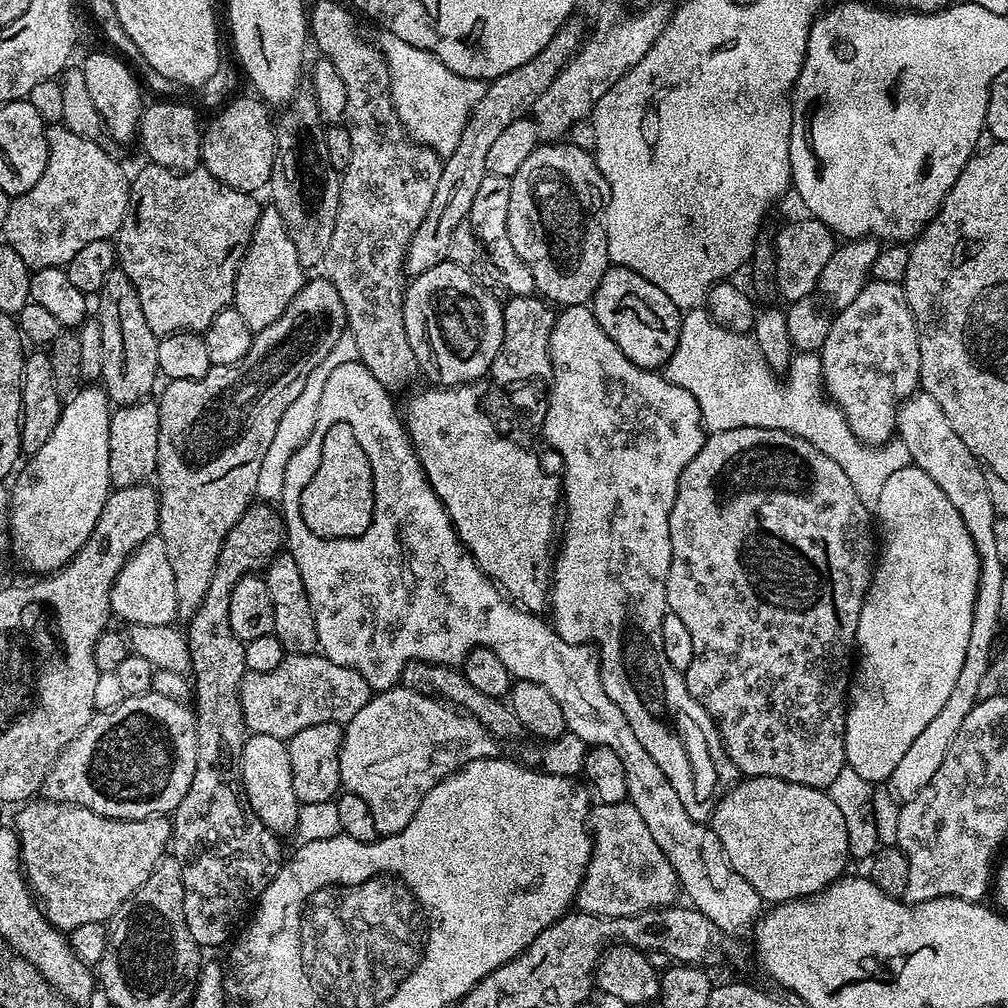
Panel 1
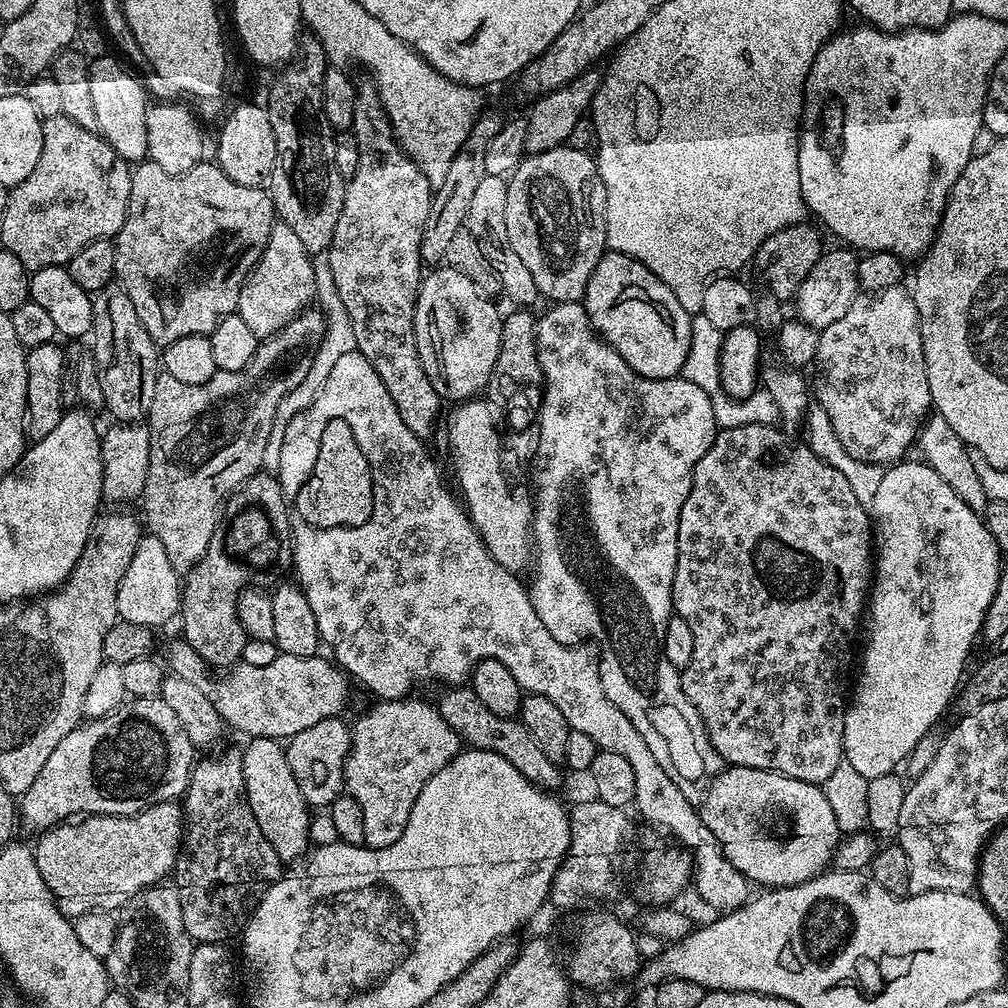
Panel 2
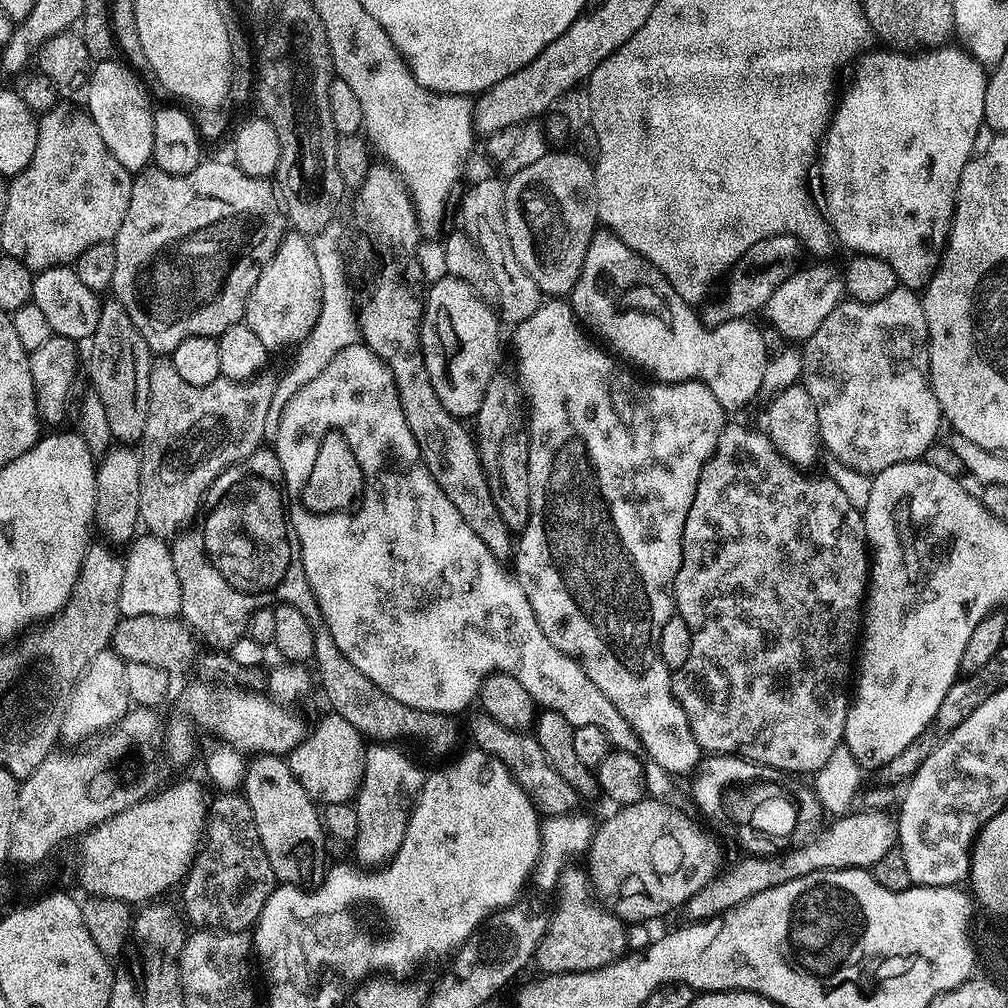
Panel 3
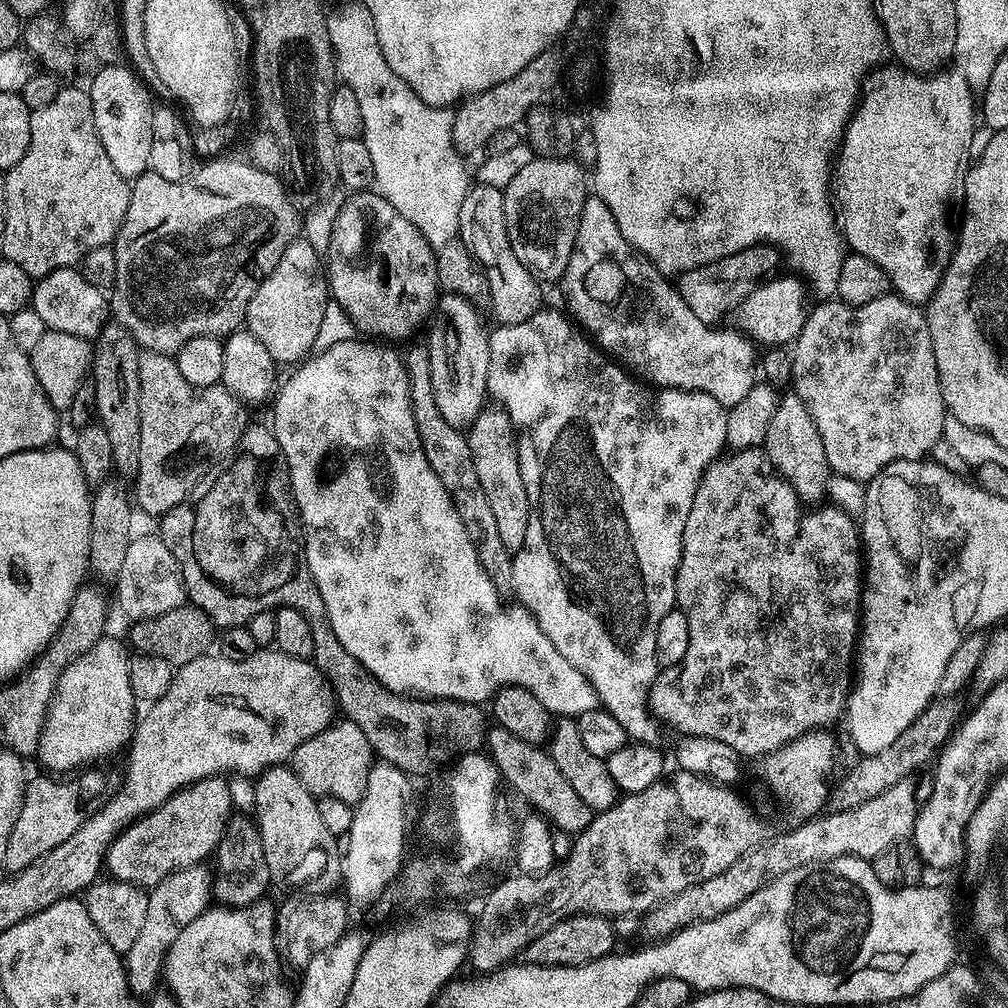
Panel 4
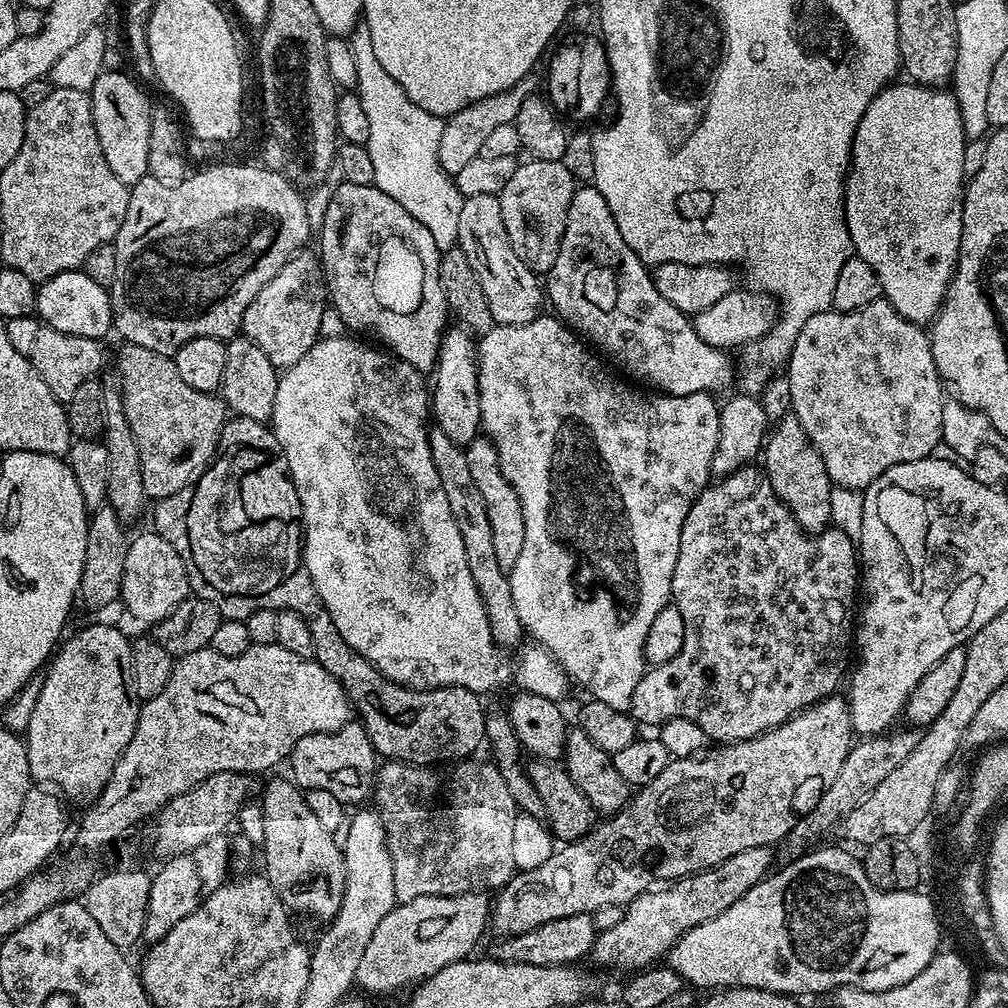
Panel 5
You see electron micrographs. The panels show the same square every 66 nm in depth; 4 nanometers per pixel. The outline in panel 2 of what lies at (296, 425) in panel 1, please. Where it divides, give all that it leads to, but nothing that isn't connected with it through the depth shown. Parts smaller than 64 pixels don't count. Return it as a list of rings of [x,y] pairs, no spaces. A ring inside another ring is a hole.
[[[317,255],[313,259],[312,265],[314,266],[314,278],[316,279],[314,300],[320,311],[326,314],[324,337],[314,354],[314,358],[310,362],[310,368],[306,370],[306,376],[302,378],[302,382],[298,382],[298,386],[294,386],[294,390],[290,390],[290,394],[286,394],[286,398],[282,398],[282,402],[278,406],[276,421],[270,434],[270,442],[266,442],[264,468],[268,470],[276,470],[280,467],[282,438],[284,437],[284,428],[288,425],[288,421],[296,417],[299,412],[305,412],[308,409],[310,402],[318,394],[322,382],[326,382],[326,378],[330,378],[330,370],[334,370],[334,365],[338,363],[338,358],[342,358],[342,354],[350,354],[356,351],[354,326],[350,326],[350,314],[346,314],[346,306],[342,306],[342,298],[338,298],[338,286],[334,286],[334,274],[330,274],[330,262],[327,255]]]

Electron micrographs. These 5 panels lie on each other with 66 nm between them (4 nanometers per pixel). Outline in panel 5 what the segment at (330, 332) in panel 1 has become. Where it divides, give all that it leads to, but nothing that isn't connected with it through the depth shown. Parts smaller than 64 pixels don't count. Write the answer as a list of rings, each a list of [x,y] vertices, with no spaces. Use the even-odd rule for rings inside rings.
[[[125,343],[123,347],[120,352],[118,387],[120,396],[124,399],[126,422],[130,422],[134,442],[140,451],[144,495],[153,501],[165,500],[168,496],[178,494],[183,488],[192,488],[212,463],[226,423],[226,405],[223,399],[215,395],[194,390],[194,386],[186,386],[186,382],[182,382],[182,377],[178,375],[178,366],[172,356],[163,356],[137,344]]]

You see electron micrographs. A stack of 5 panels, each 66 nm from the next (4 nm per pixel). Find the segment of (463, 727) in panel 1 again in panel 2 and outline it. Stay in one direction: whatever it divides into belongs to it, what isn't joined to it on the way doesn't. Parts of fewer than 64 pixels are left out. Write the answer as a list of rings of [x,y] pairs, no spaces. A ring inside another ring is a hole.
[[[412,699],[380,700],[351,725],[352,749],[344,767],[344,787],[347,795],[362,806],[366,829],[364,844],[370,848],[385,848],[402,838],[410,810],[414,810],[414,798],[422,794],[422,786],[426,786],[430,777],[438,774],[438,770],[442,770],[442,766],[450,763],[462,750],[460,735],[441,718],[439,707],[435,703]]]

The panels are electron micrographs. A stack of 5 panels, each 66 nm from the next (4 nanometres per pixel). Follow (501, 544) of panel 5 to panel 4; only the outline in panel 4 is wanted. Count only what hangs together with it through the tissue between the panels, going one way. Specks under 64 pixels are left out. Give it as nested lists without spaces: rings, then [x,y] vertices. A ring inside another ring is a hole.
[[[485,406],[467,429],[466,435],[470,458],[474,458],[478,482],[482,482],[482,490],[486,490],[486,498],[490,501],[490,510],[497,522],[502,546],[506,546],[508,552],[515,554],[526,542],[526,526],[530,526],[532,503],[526,494],[526,482],[522,482],[522,474],[518,470],[516,433],[510,418],[499,406]]]

